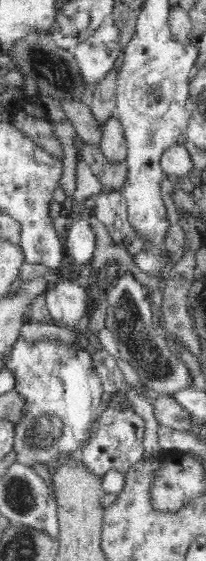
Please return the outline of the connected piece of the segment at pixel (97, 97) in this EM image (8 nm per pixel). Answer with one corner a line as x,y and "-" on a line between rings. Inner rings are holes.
113,69
107,73
107,77
99,81
99,85
94,89
88,99
88,107
94,119
103,127
109,119
114,117
116,108
116,80
118,70

